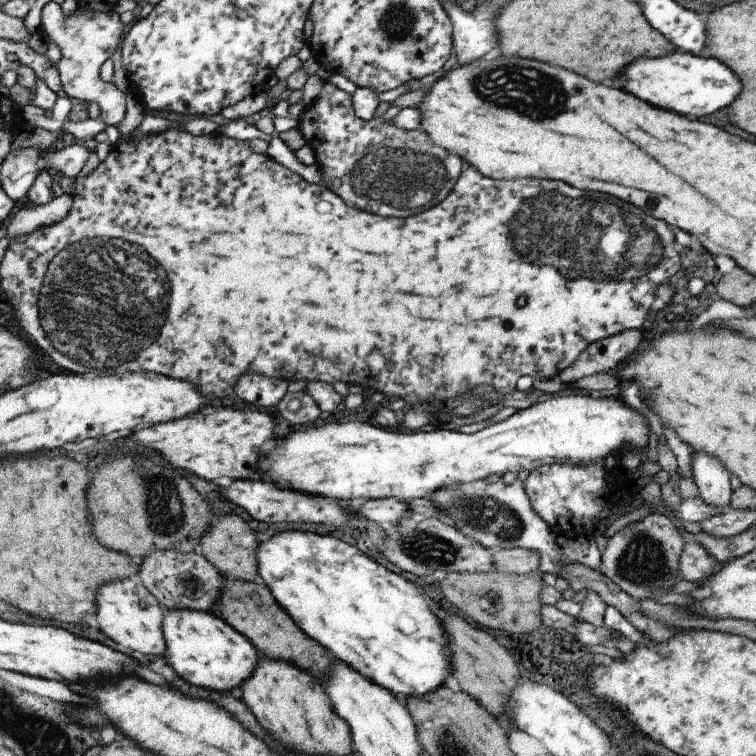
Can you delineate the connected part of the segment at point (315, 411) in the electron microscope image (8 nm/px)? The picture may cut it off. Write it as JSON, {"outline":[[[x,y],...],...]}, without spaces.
{"outline":[[[305,388],[295,393],[287,391],[277,405],[280,414],[290,422],[293,428],[312,425],[322,414],[321,408],[316,405]]]}

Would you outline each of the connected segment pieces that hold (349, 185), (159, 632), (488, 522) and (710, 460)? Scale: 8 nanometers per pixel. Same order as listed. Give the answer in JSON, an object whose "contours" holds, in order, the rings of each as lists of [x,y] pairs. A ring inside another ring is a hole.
{"contours":[[[[325,81],[318,98],[304,107],[298,118],[298,130],[306,144],[315,154],[319,165],[321,184],[335,192],[348,206],[368,210],[381,216],[412,216],[430,210],[440,204],[451,193],[462,172],[462,159],[434,144],[434,141],[422,130],[406,130],[396,126],[392,120],[374,117],[369,121],[356,116],[352,95]]],[[[128,578],[103,584],[97,590],[96,602],[99,630],[108,638],[134,652],[164,657],[166,649],[162,625],[166,610],[160,606],[159,600],[142,582]]],[[[502,478],[497,482],[487,483],[486,479],[472,481],[471,483],[460,483],[458,485],[450,485],[447,489],[440,489],[436,491],[430,498],[440,512],[436,518],[443,523],[448,523],[454,528],[457,528],[466,538],[480,543],[485,549],[496,548],[500,549],[514,549],[520,547],[535,551],[541,558],[539,566],[540,572],[556,573],[567,564],[580,563],[584,566],[590,567],[594,571],[599,570],[601,563],[600,550],[596,546],[596,541],[592,536],[573,536],[567,541],[567,545],[560,548],[556,543],[557,534],[552,528],[534,512],[531,502],[529,501],[525,482],[516,479],[513,484],[504,484]]],[[[693,452],[691,472],[698,485],[699,496],[705,503],[717,506],[717,509],[728,506],[733,493],[731,472],[720,459],[706,453]]]]}

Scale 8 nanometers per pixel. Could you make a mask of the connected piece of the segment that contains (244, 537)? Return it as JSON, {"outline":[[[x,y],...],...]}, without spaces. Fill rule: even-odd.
{"outline":[[[226,516],[222,520],[215,518],[210,529],[200,539],[198,551],[207,558],[226,579],[240,579],[258,582],[257,550],[260,541],[256,538],[257,530],[248,526],[238,516]]]}

